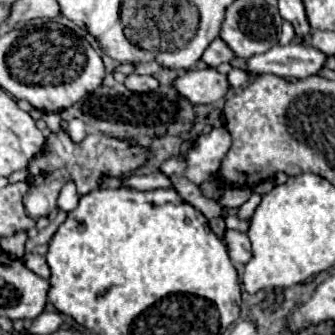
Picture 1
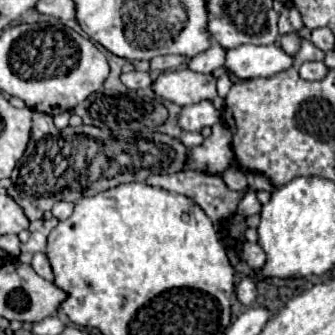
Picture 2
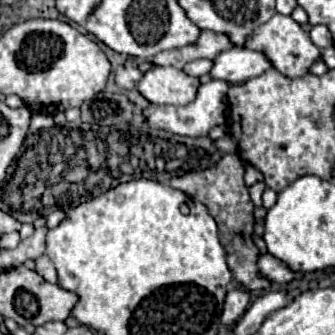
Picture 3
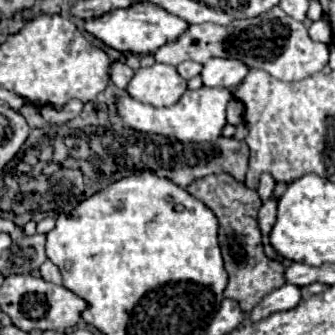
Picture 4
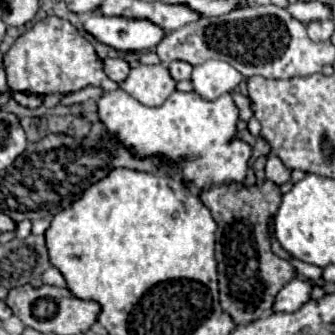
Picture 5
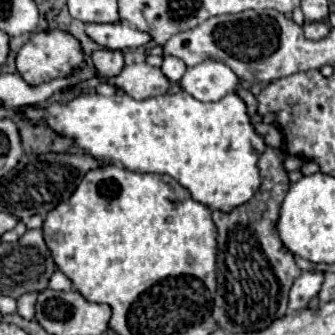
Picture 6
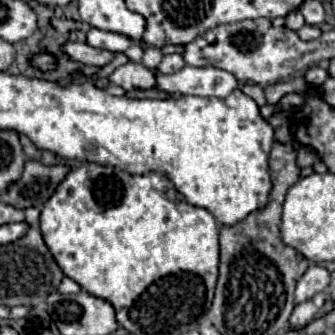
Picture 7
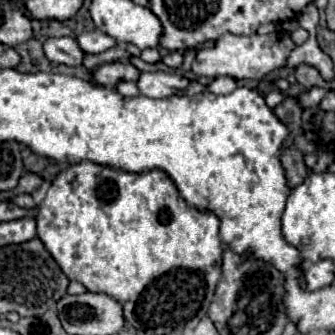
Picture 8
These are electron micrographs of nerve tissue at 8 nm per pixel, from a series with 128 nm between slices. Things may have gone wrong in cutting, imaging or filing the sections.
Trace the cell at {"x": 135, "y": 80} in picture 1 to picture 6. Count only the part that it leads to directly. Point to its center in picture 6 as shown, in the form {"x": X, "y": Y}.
{"x": 107, "y": 63}

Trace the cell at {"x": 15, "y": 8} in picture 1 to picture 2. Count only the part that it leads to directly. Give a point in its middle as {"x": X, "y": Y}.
{"x": 62, "y": 6}

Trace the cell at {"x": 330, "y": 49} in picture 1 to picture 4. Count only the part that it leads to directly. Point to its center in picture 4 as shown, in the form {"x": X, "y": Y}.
{"x": 321, "y": 31}

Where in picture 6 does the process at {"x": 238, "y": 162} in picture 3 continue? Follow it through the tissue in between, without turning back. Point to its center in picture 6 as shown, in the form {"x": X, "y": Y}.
{"x": 255, "y": 271}

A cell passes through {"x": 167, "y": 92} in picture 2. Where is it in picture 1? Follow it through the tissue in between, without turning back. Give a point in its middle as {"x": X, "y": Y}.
{"x": 201, "y": 86}

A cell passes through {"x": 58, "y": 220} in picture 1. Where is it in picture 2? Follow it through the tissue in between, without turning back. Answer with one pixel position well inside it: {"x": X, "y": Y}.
{"x": 37, "y": 243}

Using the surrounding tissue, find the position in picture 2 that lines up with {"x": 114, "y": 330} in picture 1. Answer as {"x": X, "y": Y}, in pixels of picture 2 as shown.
{"x": 114, "y": 330}

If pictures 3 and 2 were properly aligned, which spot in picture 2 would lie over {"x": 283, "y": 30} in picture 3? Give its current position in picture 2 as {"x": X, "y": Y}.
{"x": 283, "y": 30}

